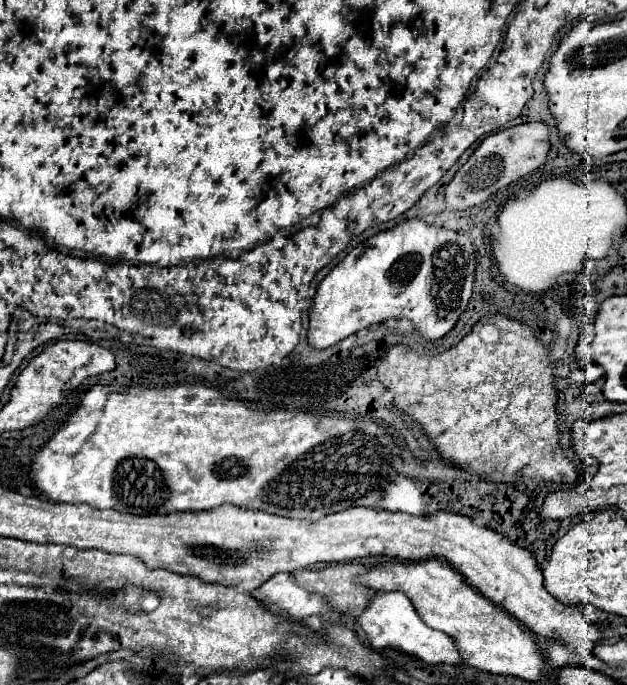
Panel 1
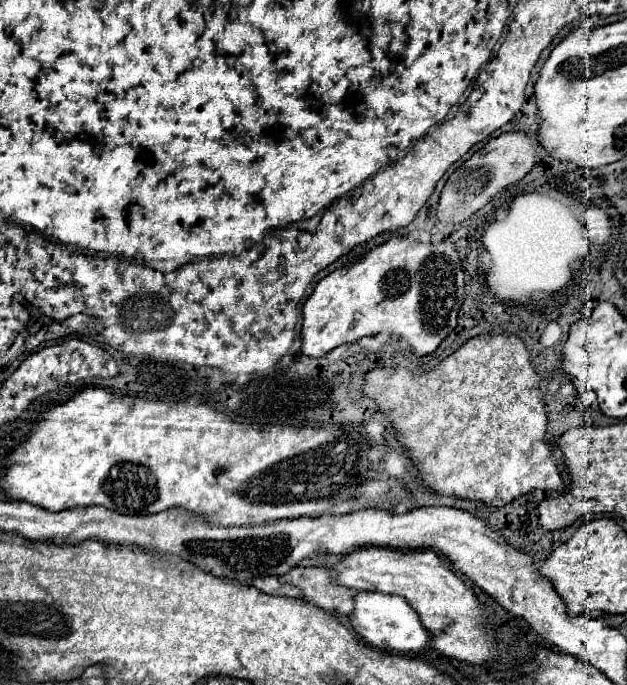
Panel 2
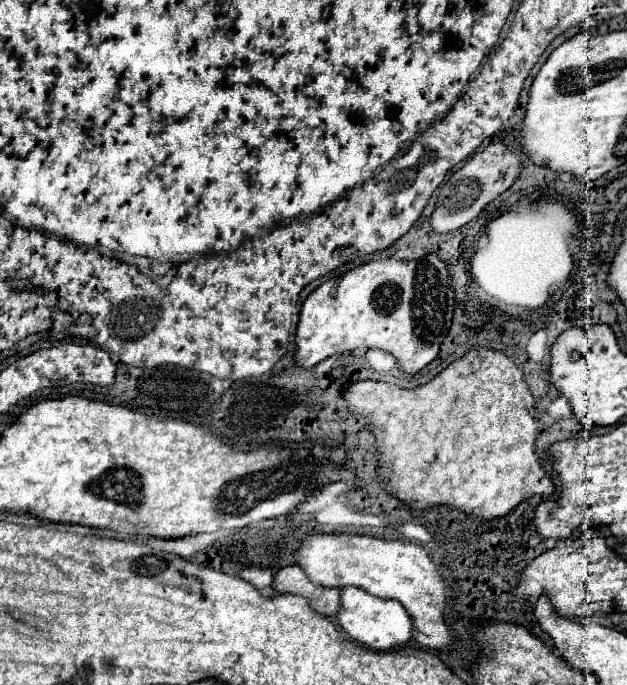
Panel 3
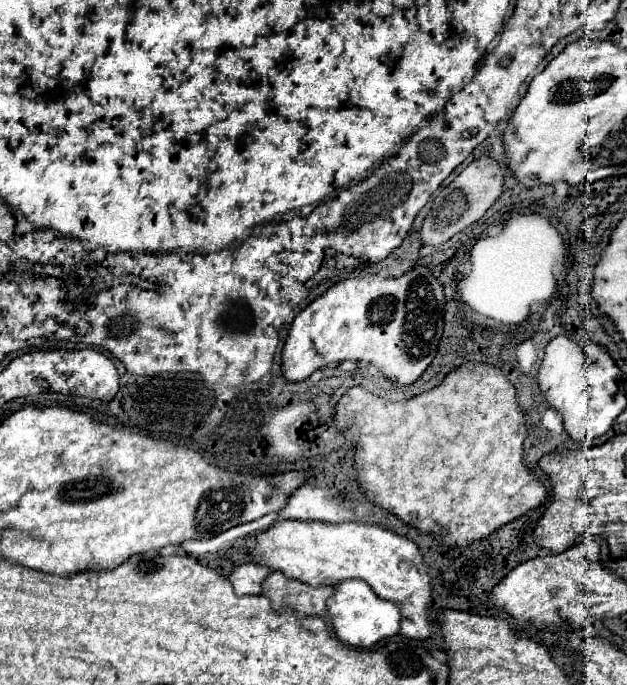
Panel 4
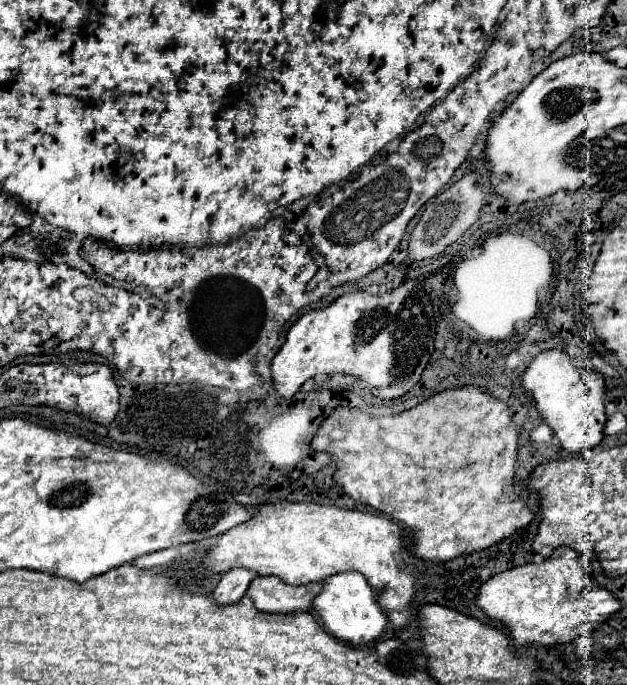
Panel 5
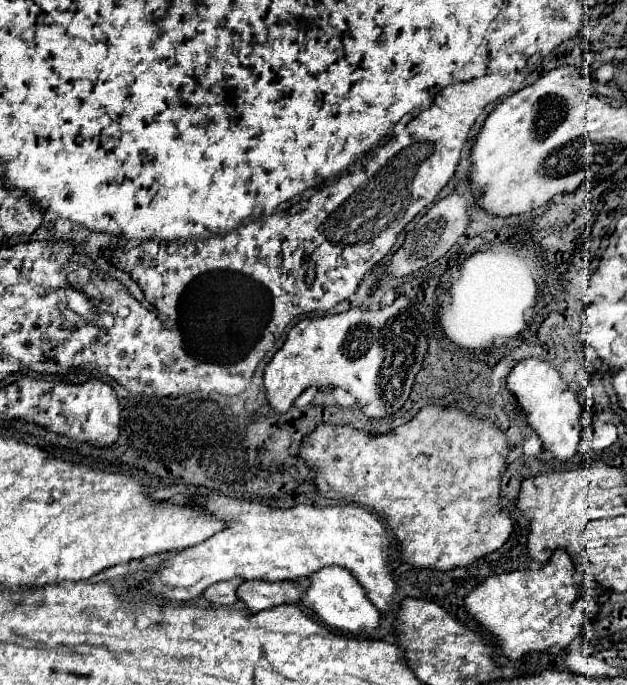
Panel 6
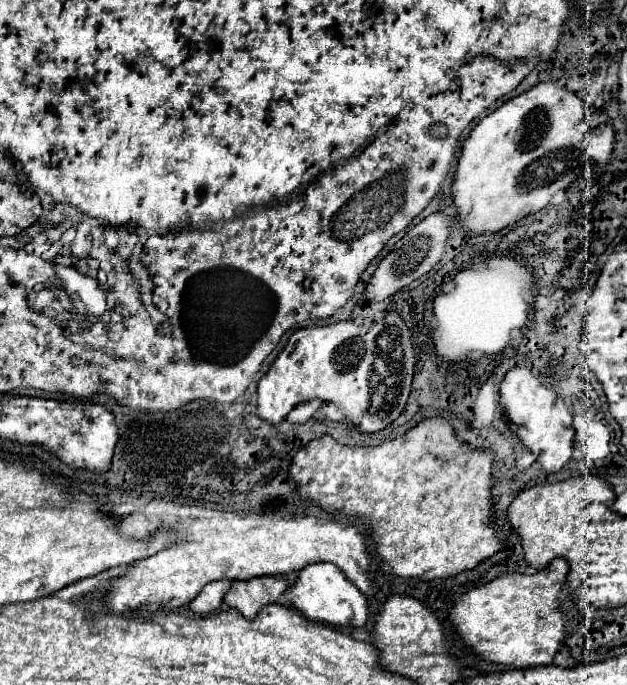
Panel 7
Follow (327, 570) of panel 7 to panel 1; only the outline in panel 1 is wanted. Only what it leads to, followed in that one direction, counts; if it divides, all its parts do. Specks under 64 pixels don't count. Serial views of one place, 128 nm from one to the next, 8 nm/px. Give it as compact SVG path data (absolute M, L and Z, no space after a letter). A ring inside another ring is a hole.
M378 592L372 596L370 604L366 606L364 614L360 614L358 624L366 632L366 638L372 648L384 650L394 648L406 654L412 654L428 664L460 664L460 654L456 652L456 646L452 638L440 630L432 630L426 626L420 616L416 614L412 602L402 592Z

